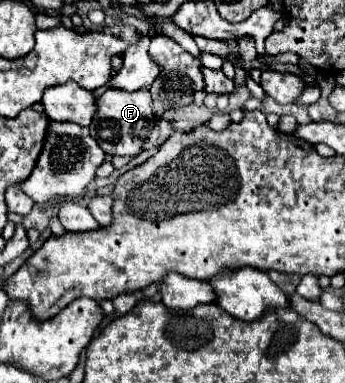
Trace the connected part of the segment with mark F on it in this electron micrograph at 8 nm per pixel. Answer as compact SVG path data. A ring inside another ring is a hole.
M105 90L103 96L97 98L99 102L99 112L93 116L91 122L91 136L99 142L99 146L105 150L109 156L135 156L141 152L145 140L149 138L157 116L153 112L153 96L151 92L139 90L139 92L119 92L119 90Z

